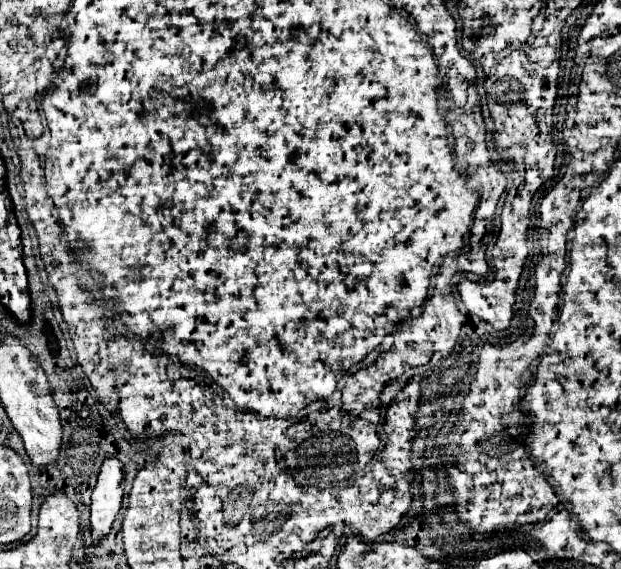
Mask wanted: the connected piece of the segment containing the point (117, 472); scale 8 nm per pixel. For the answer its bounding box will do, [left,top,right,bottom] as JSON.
[90,457,124,545]

